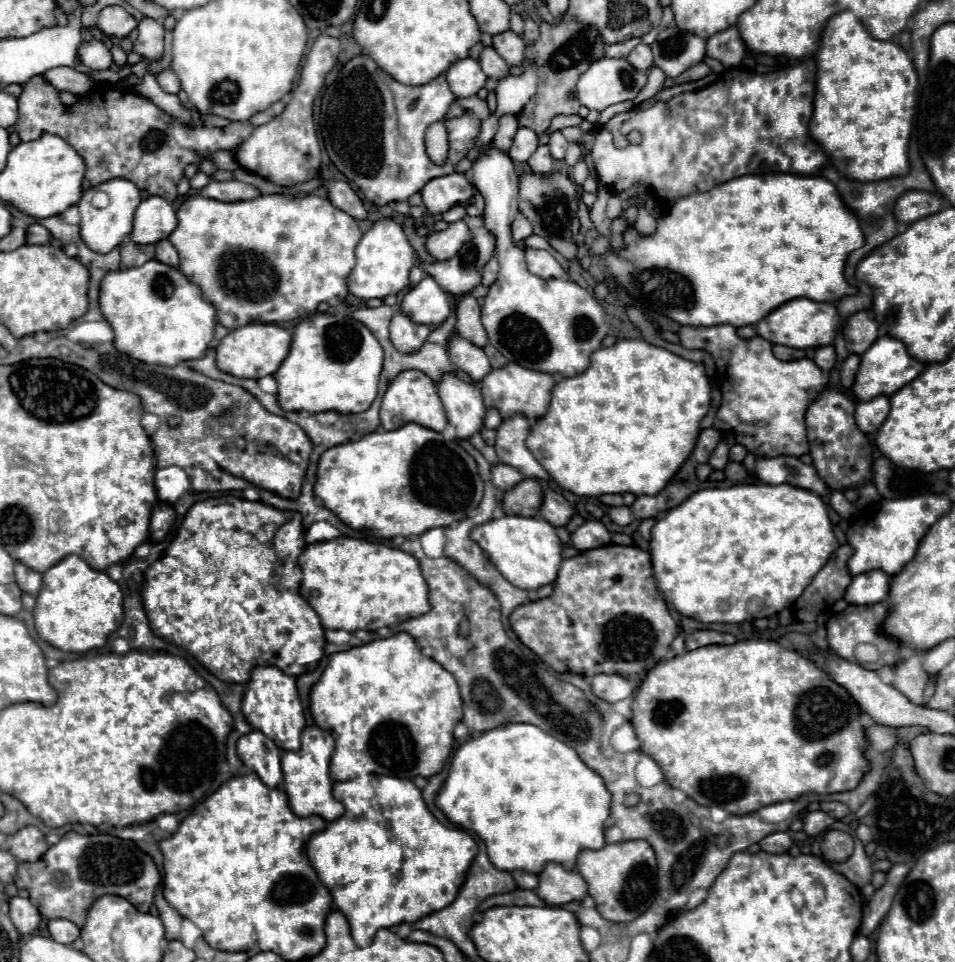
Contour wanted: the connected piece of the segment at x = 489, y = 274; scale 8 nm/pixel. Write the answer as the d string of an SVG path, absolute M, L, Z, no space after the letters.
M492 257L482 271L482 283L492 285L496 281L496 277L498 277L498 261L496 261L496 257Z

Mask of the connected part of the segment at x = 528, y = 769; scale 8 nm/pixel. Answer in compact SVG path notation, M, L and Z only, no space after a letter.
M506 723L468 739L452 757L448 779L444 781L436 805L444 815L466 831L474 831L488 847L488 857L496 869L540 873L546 863L560 863L574 869L582 849L602 849L606 819L610 815L612 795L604 779L594 773L578 753L530 723Z

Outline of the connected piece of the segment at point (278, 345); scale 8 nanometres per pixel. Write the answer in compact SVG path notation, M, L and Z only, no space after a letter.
M248 323L244 327L230 331L220 341L220 345L216 347L216 365L224 373L244 379L260 379L266 375L274 375L284 357L288 355L290 343L292 333L286 331L284 327L278 327L274 323Z

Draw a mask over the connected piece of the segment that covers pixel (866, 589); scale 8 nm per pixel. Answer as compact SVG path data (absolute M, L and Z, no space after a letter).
M874 569L862 575L856 575L846 591L846 601L852 605L874 605L876 601L886 601L890 591L888 573Z

